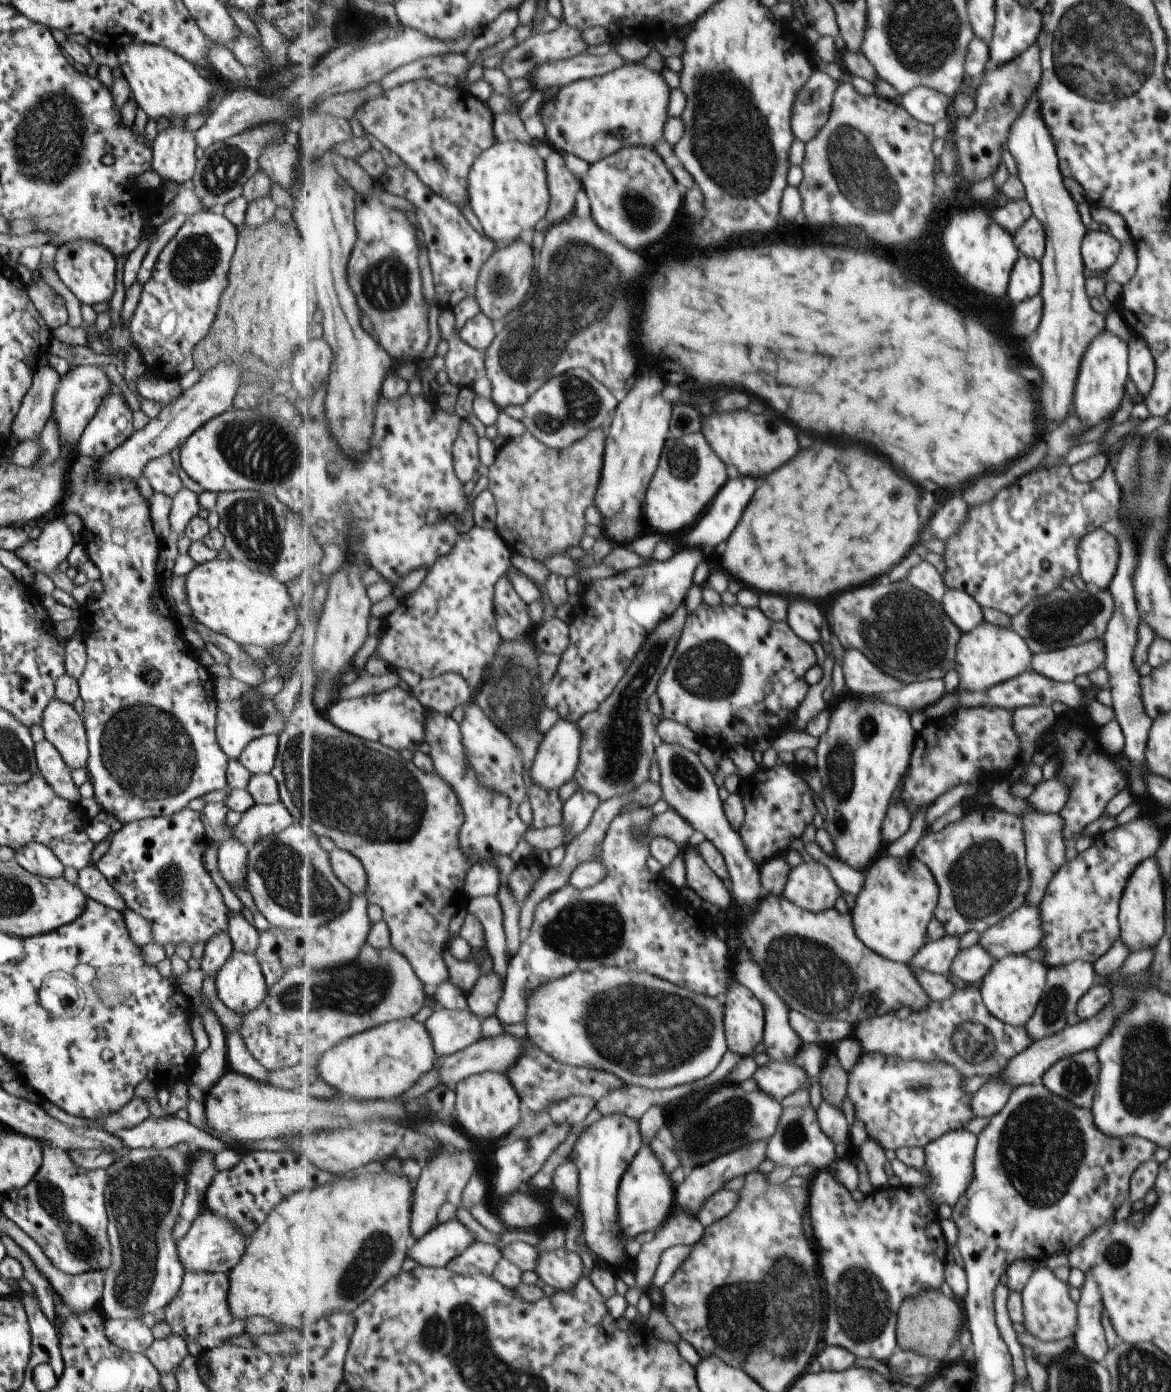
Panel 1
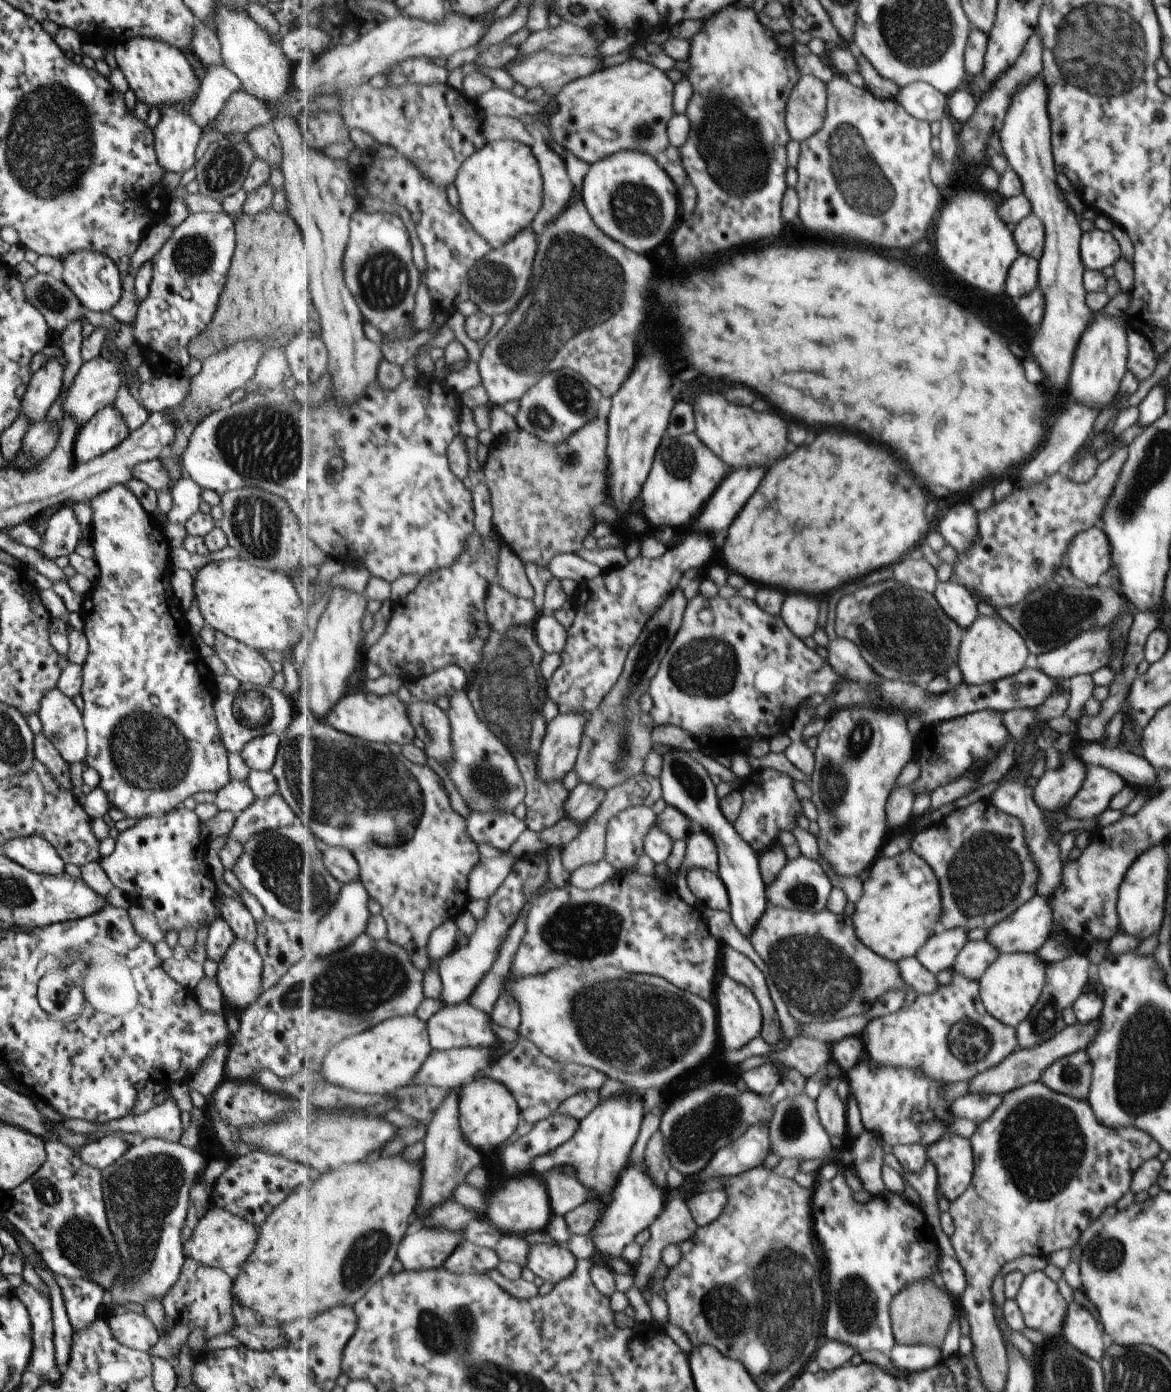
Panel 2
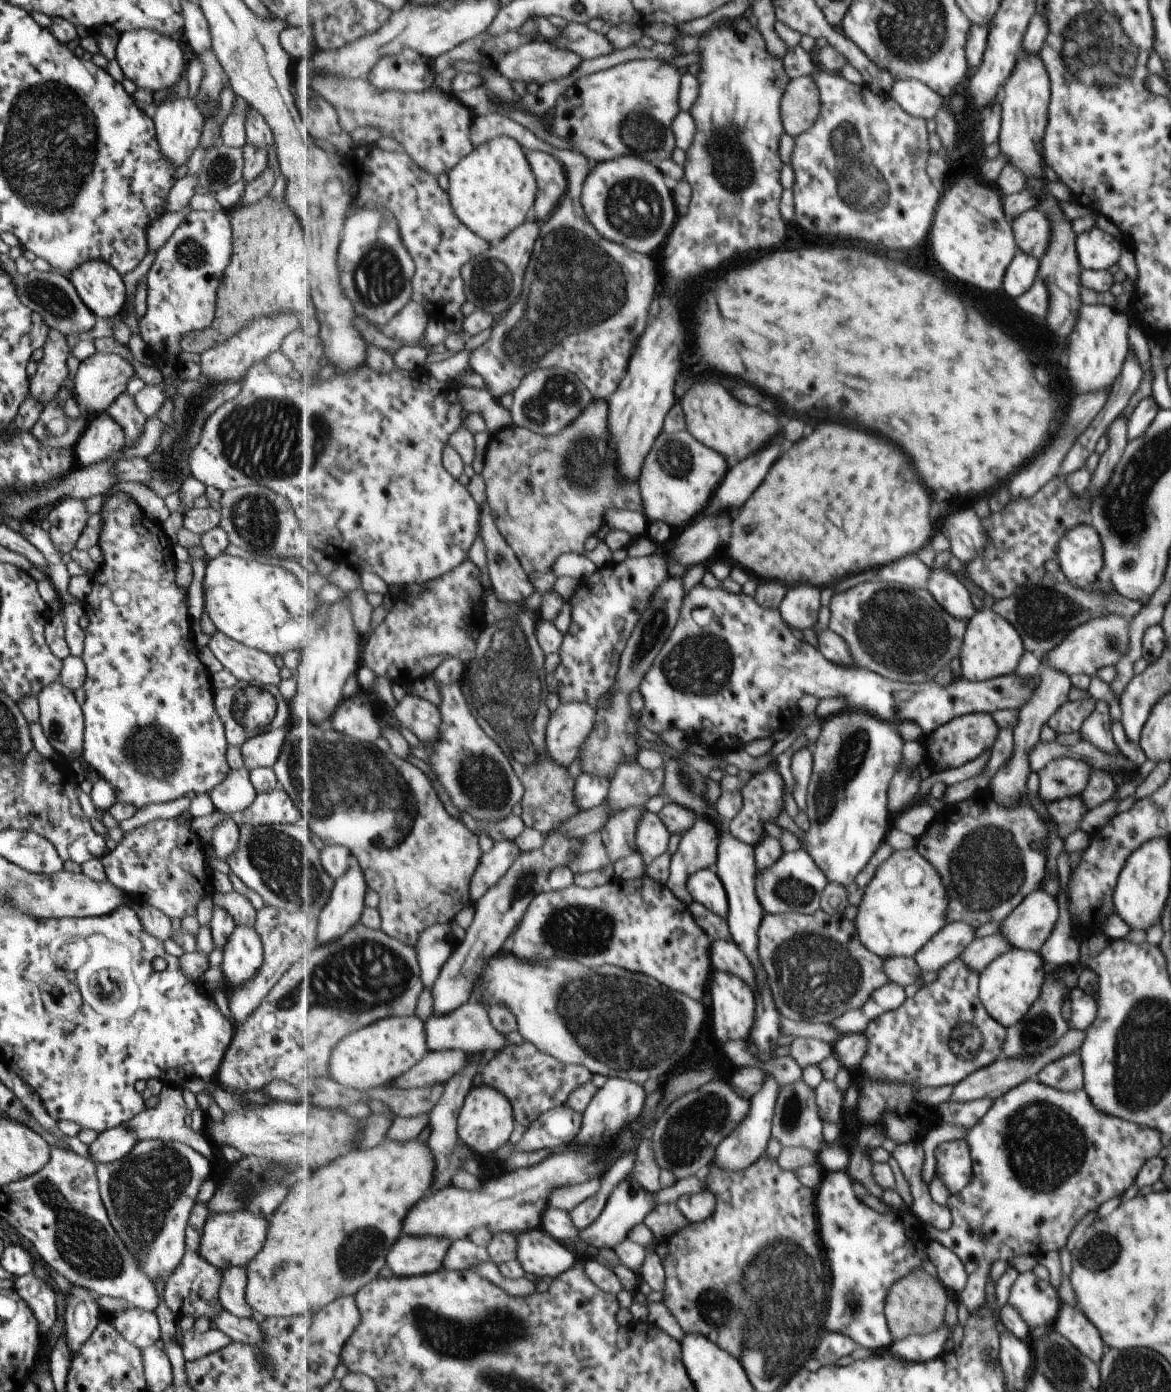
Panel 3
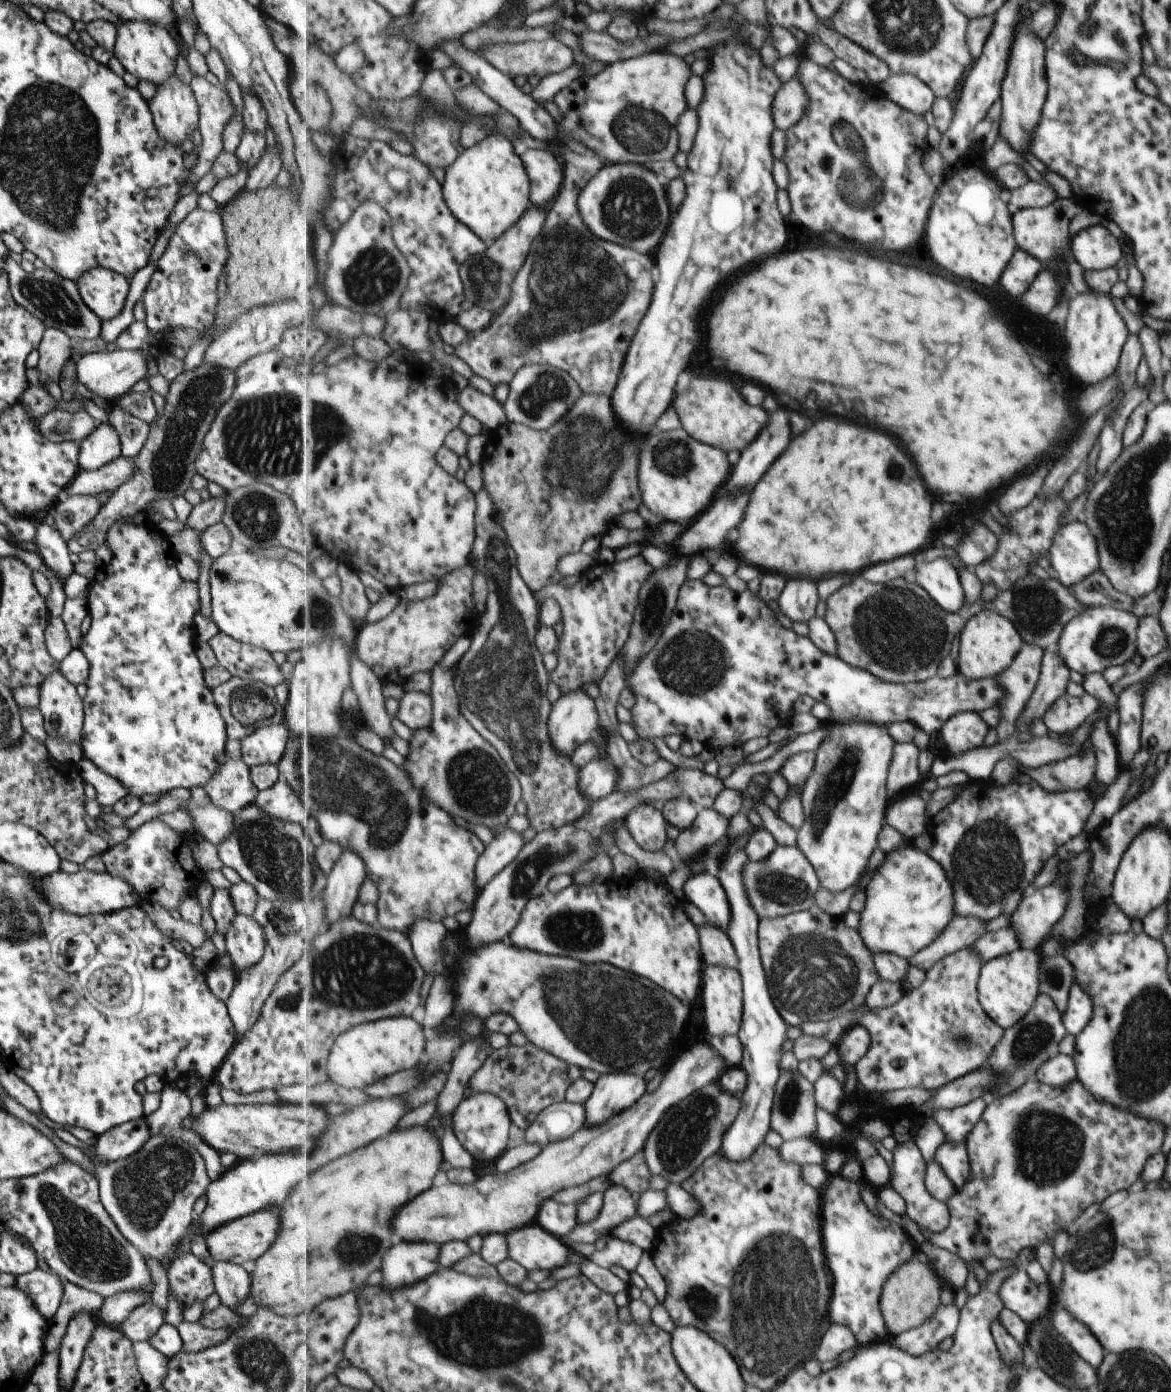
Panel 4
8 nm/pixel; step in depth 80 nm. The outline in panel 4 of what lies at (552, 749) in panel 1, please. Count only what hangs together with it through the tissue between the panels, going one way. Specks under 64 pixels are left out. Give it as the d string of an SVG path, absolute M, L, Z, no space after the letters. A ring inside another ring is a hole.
M562 692L552 704L548 720L553 746L561 754L571 755L593 738L600 728L600 712L596 700L586 692Z

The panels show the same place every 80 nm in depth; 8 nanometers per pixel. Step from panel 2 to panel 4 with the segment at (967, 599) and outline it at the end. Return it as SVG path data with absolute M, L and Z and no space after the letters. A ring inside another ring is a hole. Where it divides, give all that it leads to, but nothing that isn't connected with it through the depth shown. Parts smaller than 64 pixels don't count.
M943 557L931 562L919 560L914 580L937 604L950 613L958 613L965 606L965 589L958 570Z

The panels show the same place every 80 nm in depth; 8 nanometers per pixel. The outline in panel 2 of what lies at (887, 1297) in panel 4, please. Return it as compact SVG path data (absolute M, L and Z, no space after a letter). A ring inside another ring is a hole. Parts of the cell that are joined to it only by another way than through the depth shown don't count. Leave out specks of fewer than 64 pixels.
M931 1279L909 1284L892 1302L893 1330L896 1342L900 1345L933 1345L940 1349L951 1328L951 1322L956 1319L957 1307L956 1304L953 1304L947 1291L938 1288L934 1282L931 1282Z

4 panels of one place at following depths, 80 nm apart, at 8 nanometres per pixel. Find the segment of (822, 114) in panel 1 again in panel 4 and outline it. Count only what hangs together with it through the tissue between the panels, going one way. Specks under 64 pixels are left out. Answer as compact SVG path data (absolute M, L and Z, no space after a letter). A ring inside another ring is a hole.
M797 77L785 81L776 94L774 119L779 129L788 131L798 125L808 112L810 98L804 84Z

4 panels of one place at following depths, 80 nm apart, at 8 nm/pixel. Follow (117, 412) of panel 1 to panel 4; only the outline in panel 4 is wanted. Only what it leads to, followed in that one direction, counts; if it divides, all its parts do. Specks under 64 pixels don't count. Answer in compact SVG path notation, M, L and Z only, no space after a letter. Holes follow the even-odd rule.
M100 423L85 439L78 442L79 470L94 471L107 466L120 455L118 434L109 423Z

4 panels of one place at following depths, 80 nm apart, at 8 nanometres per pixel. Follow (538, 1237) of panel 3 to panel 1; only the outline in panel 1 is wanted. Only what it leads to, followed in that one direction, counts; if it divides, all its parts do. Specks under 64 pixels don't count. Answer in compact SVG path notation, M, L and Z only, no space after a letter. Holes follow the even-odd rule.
M569 1249L541 1253L537 1275L556 1292L571 1292L586 1272L581 1256Z

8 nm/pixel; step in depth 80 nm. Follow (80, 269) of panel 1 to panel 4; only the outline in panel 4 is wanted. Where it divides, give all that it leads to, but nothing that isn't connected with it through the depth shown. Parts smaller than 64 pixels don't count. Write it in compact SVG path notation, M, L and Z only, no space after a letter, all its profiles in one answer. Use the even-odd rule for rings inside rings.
M95 267L82 272L74 283L85 306L102 321L121 312L128 282L112 269Z

